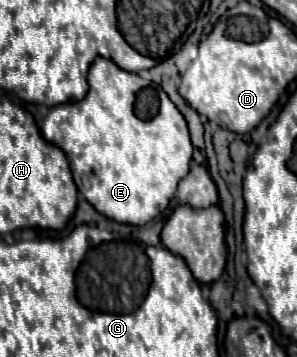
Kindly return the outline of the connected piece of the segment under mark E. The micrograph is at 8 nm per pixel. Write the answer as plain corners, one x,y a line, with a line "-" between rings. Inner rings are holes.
98,56
88,70
88,84
86,98
54,106
40,132
66,154
80,194
100,214
120,224
148,224
168,206
178,182
188,174
192,142
186,120
162,88
120,70
112,60
-
136,94
144,96
140,100
146,104
138,104

